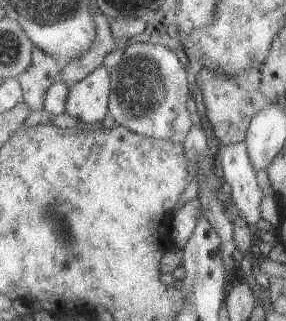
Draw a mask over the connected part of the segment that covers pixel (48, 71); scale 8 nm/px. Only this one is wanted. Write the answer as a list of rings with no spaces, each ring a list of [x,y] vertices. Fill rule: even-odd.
[[[35,47],[32,64],[18,77],[24,91],[24,100],[33,110],[44,110],[47,90],[61,80],[63,63],[45,50]]]

